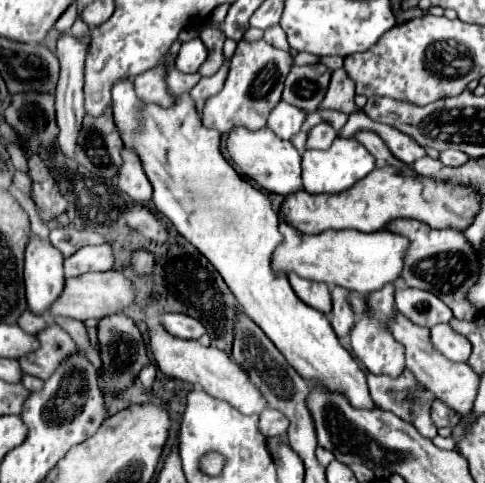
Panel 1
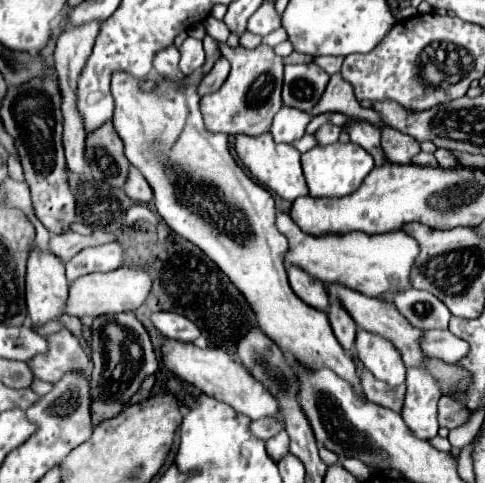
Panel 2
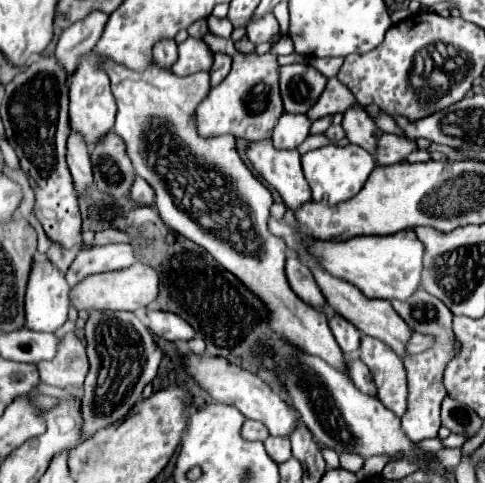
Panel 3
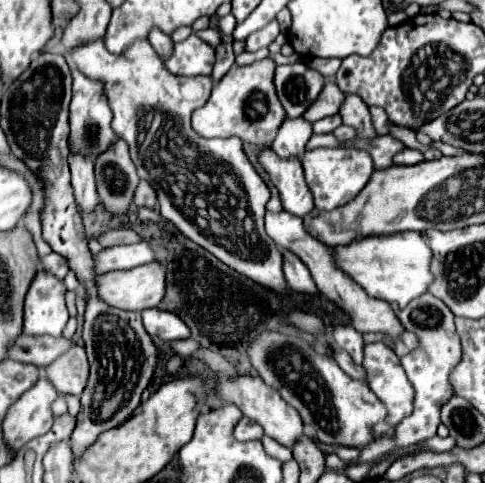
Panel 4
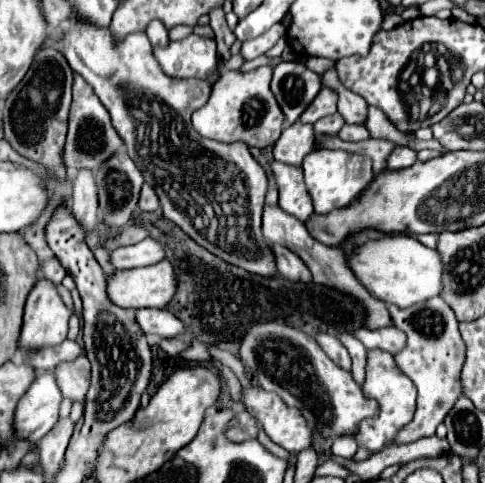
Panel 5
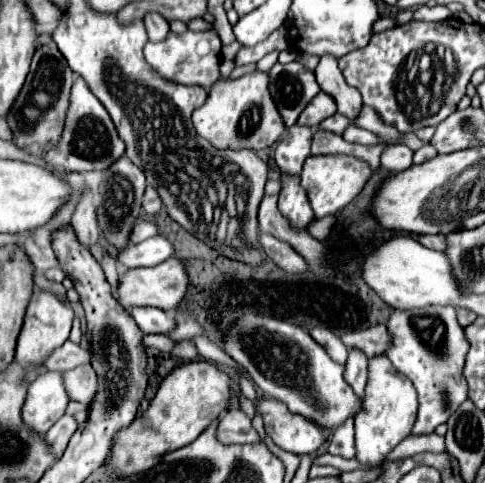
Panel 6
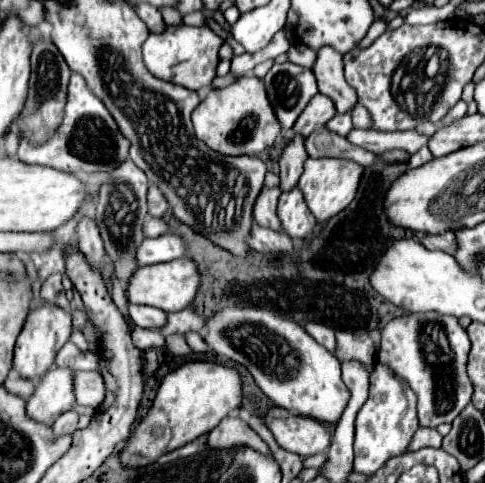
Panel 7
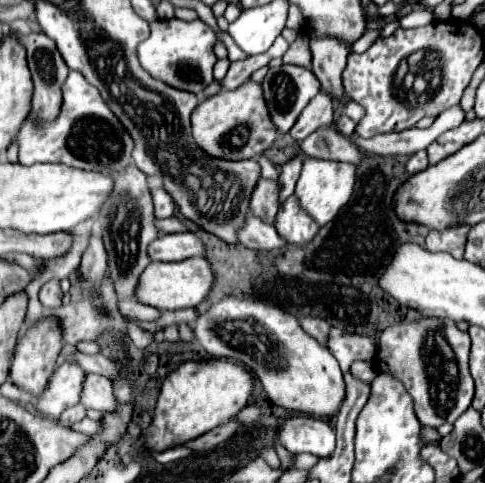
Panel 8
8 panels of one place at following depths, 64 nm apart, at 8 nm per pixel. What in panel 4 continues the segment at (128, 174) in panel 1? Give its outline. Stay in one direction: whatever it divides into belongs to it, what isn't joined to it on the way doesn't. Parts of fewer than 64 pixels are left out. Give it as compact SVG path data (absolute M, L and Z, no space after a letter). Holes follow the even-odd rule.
M140 180L138 188L134 192L134 204L136 206L146 206L146 208L154 208L156 206L156 192L144 180Z

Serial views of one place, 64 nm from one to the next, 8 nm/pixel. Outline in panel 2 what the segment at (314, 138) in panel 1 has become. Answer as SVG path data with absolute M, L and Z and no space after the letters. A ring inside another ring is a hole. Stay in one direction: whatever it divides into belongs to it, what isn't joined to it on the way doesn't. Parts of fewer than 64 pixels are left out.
M324 124L324 126L320 126L320 128L316 130L316 134L314 134L314 138L316 138L316 142L318 142L320 146L326 146L326 144L336 142L338 136L340 136L340 128L334 126L334 124Z

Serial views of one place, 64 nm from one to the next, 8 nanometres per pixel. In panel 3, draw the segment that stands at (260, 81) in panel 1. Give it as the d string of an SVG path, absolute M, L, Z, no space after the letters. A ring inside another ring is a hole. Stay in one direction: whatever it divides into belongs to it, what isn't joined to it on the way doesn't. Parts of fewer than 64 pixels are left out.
M206 34L204 42L208 46L216 46L216 52L230 54L232 58L232 70L226 76L226 80L212 88L208 96L200 102L196 114L198 114L198 132L202 136L220 136L220 134L232 134L236 138L244 138L248 142L264 140L272 136L272 128L276 126L276 120L280 118L282 98L280 98L280 76L278 76L278 60L272 52L266 54L242 54L234 48L232 40L224 40L214 34Z

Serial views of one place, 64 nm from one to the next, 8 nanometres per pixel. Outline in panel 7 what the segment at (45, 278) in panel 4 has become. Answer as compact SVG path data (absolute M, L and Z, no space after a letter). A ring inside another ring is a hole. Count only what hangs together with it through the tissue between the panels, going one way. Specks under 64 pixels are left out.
M42 304L38 308L32 308L16 340L14 370L22 378L30 378L34 382L40 380L40 376L44 376L44 372L48 372L48 368L54 364L56 352L68 342L70 334L72 334L72 314L68 310L62 310L56 304Z

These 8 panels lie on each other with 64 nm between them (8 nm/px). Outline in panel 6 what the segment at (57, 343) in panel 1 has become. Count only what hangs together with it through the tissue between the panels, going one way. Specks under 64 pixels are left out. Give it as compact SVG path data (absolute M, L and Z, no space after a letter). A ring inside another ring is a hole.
M82 364L72 370L66 370L62 372L62 380L70 400L76 400L84 406L90 404L92 396L96 394L96 374L92 372L92 366Z

